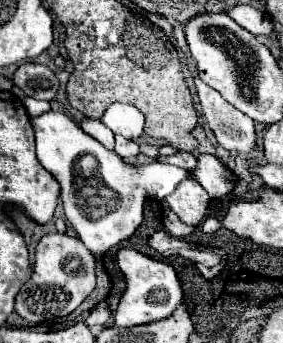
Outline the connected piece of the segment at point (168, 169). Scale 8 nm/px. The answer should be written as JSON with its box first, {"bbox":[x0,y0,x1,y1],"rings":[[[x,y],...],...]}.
{"bbox":[32,110,188,256],"rings":[[[50,110],[38,118],[32,118],[32,124],[36,132],[36,156],[40,164],[58,180],[62,188],[60,198],[62,198],[66,220],[72,224],[72,228],[76,230],[78,238],[86,244],[86,248],[96,256],[108,252],[112,246],[120,244],[122,240],[128,240],[136,232],[136,228],[142,224],[142,204],[148,198],[156,198],[156,200],[166,198],[188,176],[186,170],[176,168],[172,164],[152,162],[152,164],[132,166],[124,162],[114,150],[104,148],[96,138],[88,136],[74,120],[70,120],[62,112]]]}

